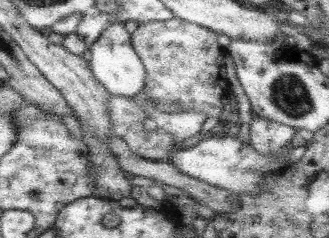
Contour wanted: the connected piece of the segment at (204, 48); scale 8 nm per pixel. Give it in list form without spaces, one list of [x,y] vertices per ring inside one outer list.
[[[174,16],[162,22],[138,25],[131,33],[131,45],[144,67],[144,88],[142,88],[144,98],[150,102],[158,101],[164,105],[174,103],[182,111],[190,109],[202,111],[206,118],[218,116],[222,110],[221,98],[229,90],[229,87],[222,61],[225,48],[218,44],[217,35],[212,30],[197,24],[186,23]]]

